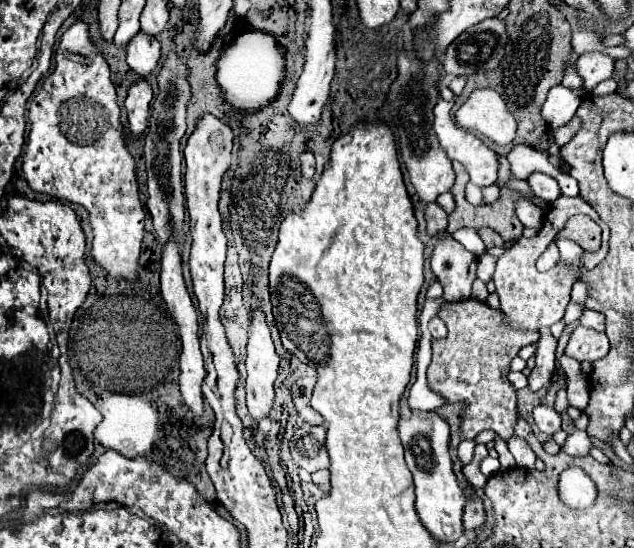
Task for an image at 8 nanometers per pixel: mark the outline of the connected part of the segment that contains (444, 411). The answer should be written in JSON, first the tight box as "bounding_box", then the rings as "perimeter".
{"bounding_box":[434,403,462,448],"perimeter":[[[456,403],[456,405],[442,405],[438,407],[434,413],[436,415],[442,415],[442,419],[446,419],[446,423],[450,423],[450,445],[453,448],[457,448],[461,442],[458,437],[458,423],[460,423],[460,415],[462,415],[462,403]]]}

